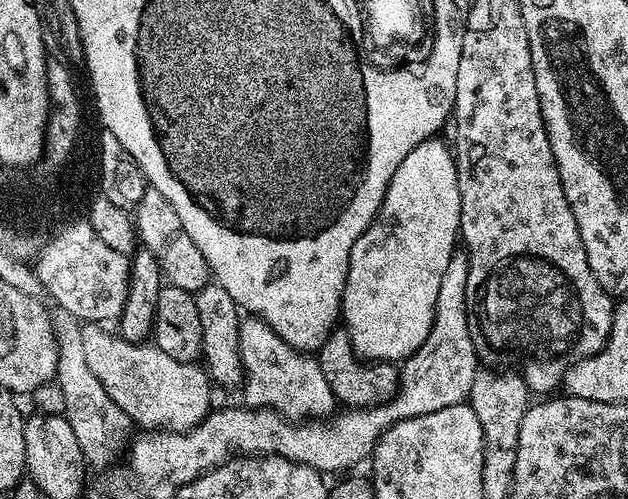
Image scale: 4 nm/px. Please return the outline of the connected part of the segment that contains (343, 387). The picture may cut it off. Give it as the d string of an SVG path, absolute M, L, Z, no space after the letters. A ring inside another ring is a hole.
M346 329L332 330L331 335L319 347L317 357L321 372L333 392L336 403L344 407L353 410L368 410L370 406L383 406L390 402L399 391L400 367L390 362L361 360L351 347L351 338Z

